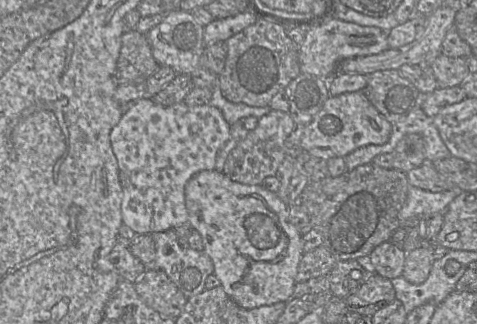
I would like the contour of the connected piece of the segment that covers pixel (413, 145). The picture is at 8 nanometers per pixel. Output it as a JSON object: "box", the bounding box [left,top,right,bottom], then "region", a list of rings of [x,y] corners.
{"box":[372,133,426,174],"region":[[[416,133],[407,134],[392,152],[376,156],[372,162],[379,167],[406,174],[426,162],[424,139]]]}

